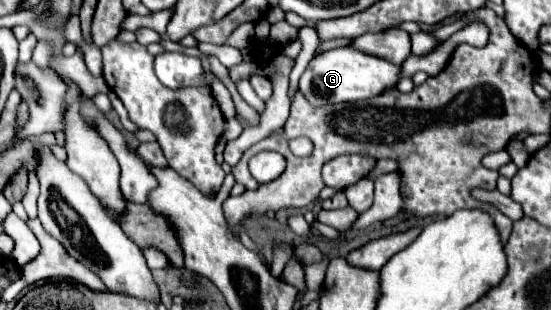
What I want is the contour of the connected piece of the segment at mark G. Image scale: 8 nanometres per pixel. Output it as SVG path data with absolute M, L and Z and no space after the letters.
M354 46L328 50L320 56L314 56L310 66L300 78L300 90L314 106L324 102L352 102L352 100L366 100L372 96L380 96L384 90L392 88L400 80L402 66L396 66L384 58L366 54Z

